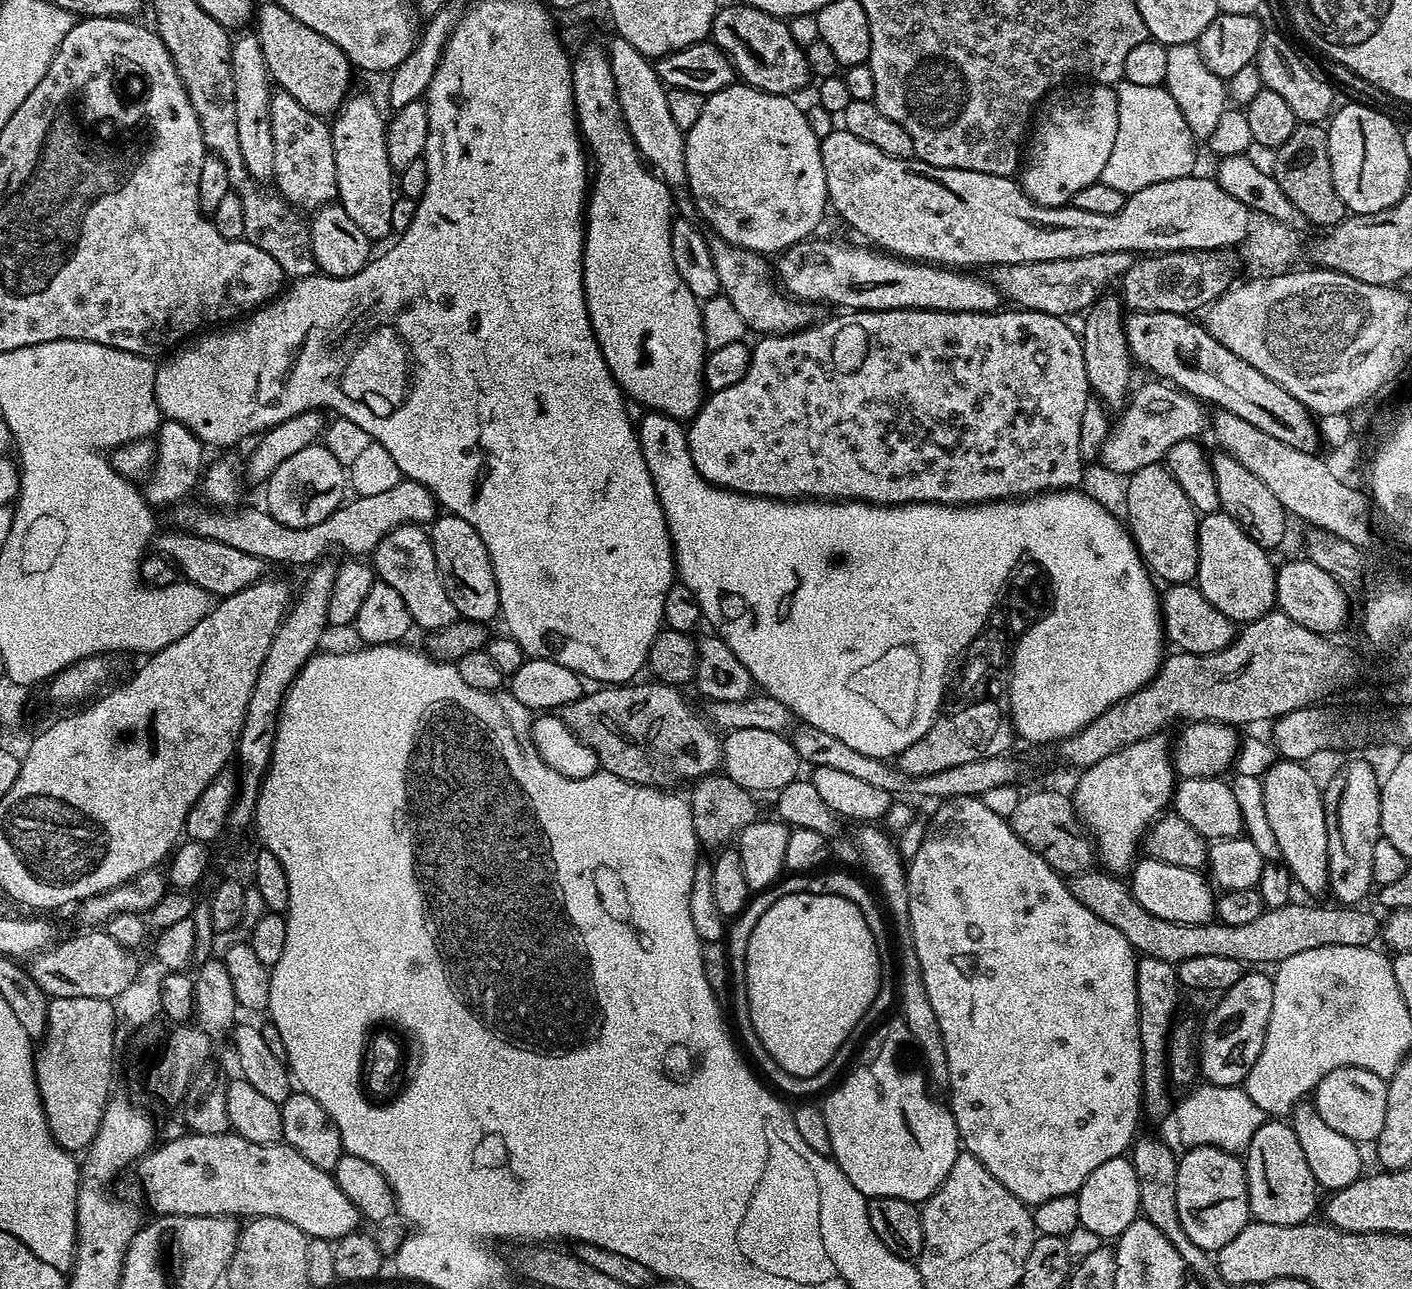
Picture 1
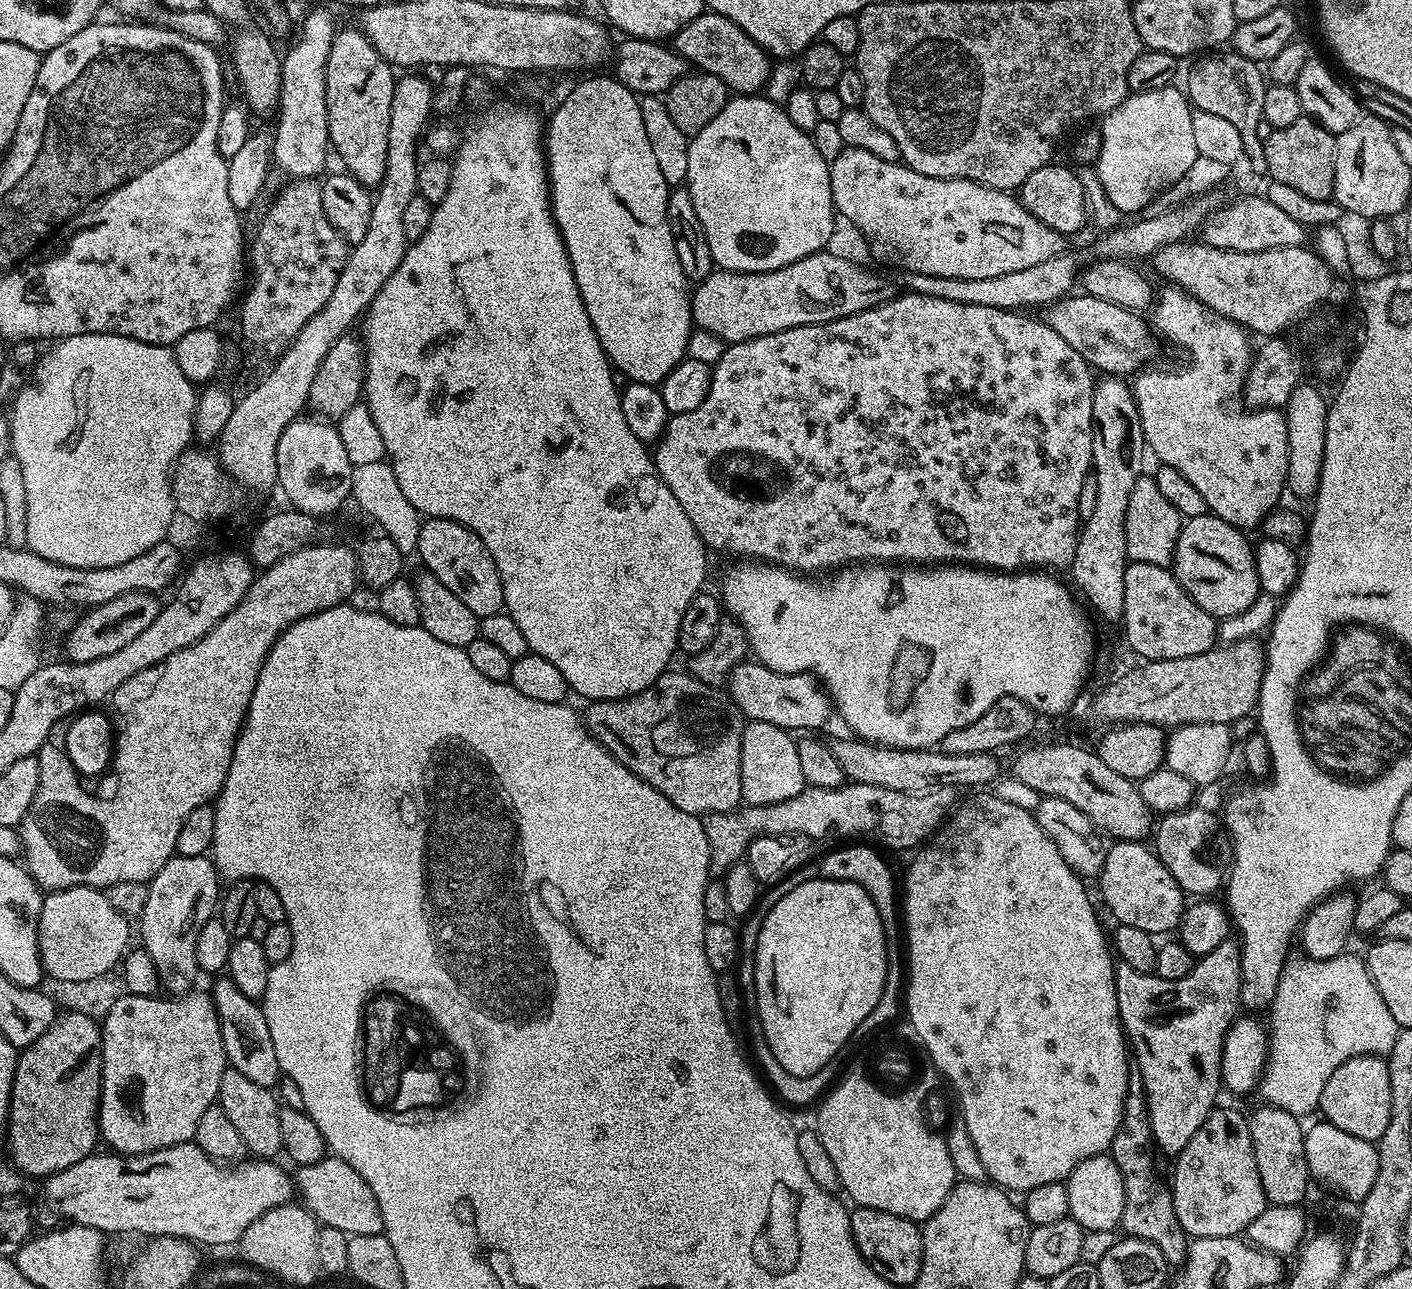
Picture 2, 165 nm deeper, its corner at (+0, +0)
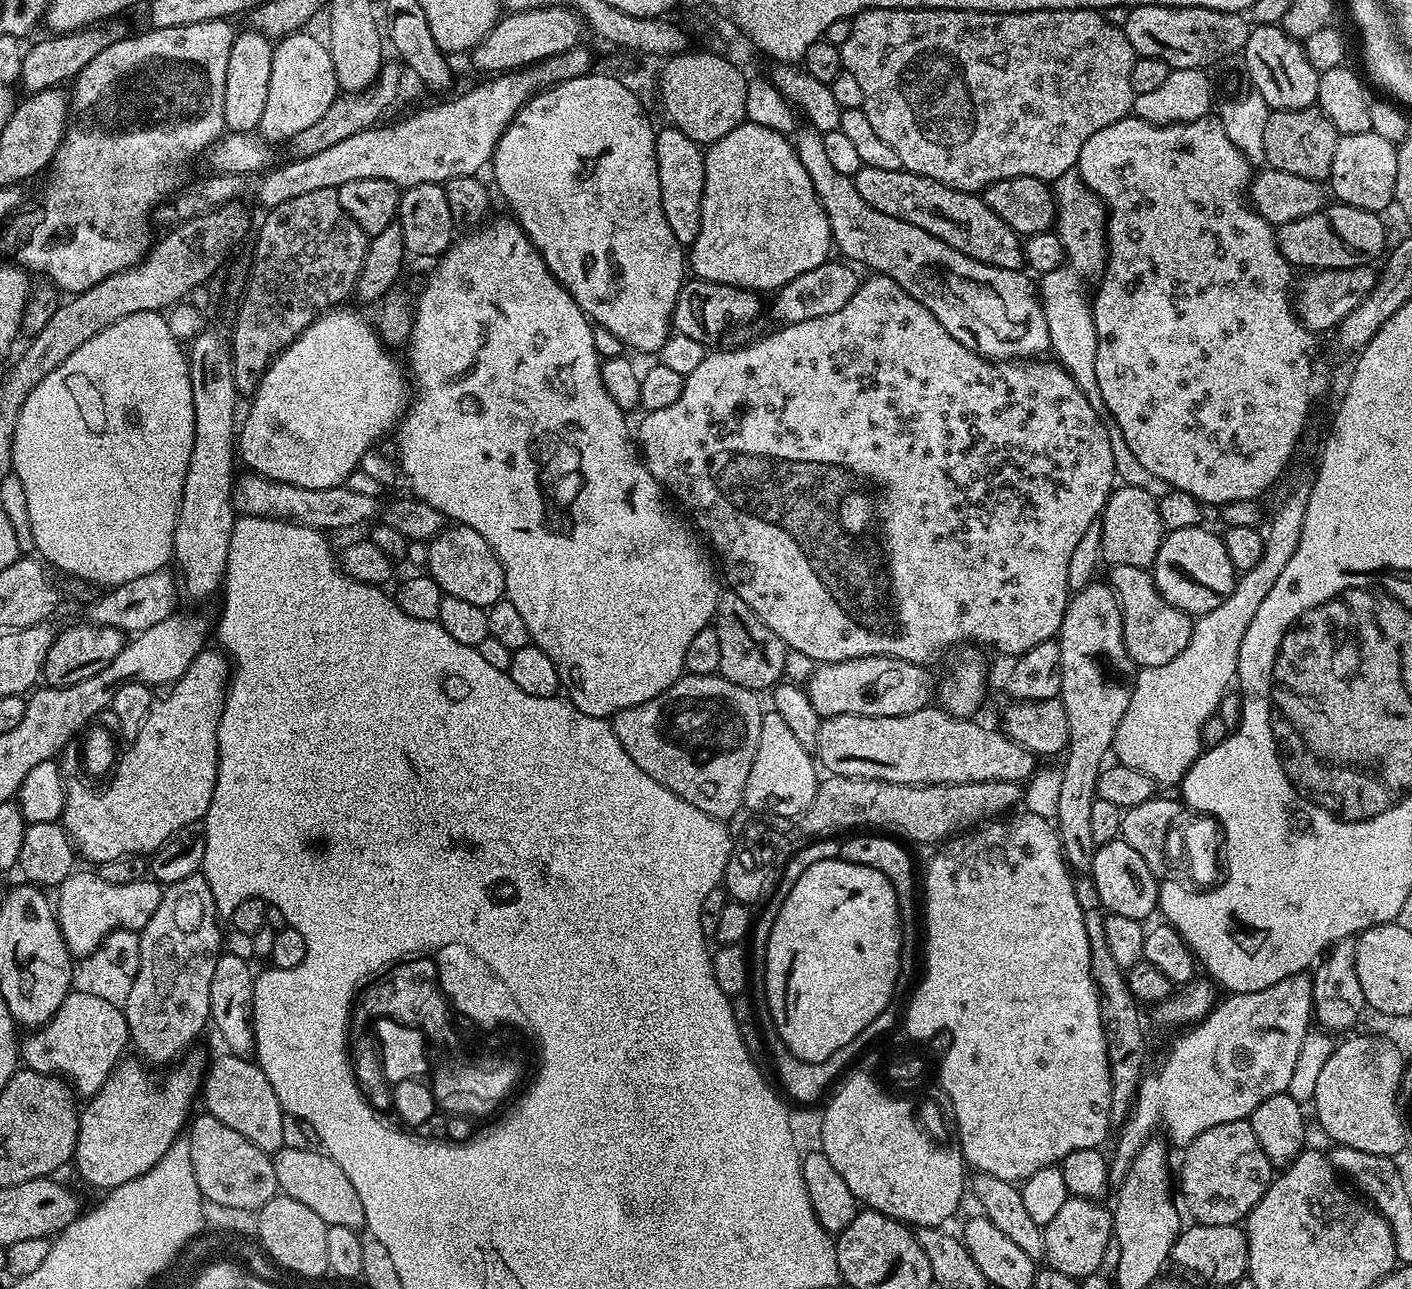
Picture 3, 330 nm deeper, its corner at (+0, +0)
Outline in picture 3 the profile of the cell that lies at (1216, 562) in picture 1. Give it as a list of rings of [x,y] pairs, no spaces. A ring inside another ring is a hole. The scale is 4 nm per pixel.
[[[1205,526],[1171,530],[1165,535],[1156,555],[1156,563],[1150,571],[1156,589],[1178,610],[1195,618],[1205,616],[1210,610],[1218,610],[1234,590],[1238,573],[1226,554],[1223,535],[1211,532]]]

